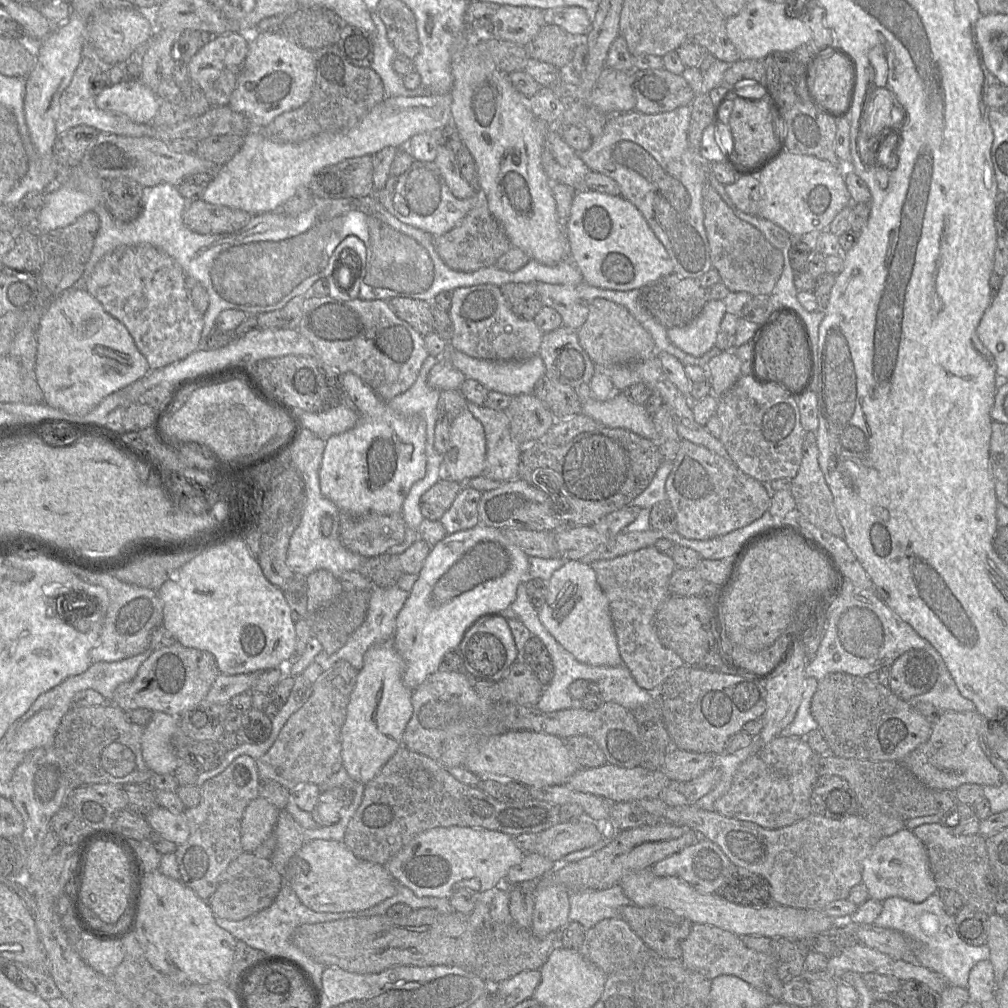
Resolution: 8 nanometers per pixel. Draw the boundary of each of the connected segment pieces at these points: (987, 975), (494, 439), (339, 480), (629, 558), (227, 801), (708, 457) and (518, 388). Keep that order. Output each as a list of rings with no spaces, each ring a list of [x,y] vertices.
[[[989,959],[981,960],[973,965],[966,988],[969,993],[968,1002],[981,1004],[995,996],[996,982],[993,965]]]
[[[468,402],[467,408],[480,421],[485,433],[486,458],[481,476],[503,483],[518,478],[523,447],[510,433],[506,412],[478,406],[472,402]]]
[[[354,373],[343,374],[342,384],[356,406],[359,419],[352,429],[331,436],[325,441],[319,470],[320,490],[342,513],[352,516],[399,513],[410,488],[422,479],[426,472],[426,423],[420,416],[402,416],[393,412],[387,401],[382,400]]]
[[[649,546],[613,559],[596,560],[590,566],[609,601],[622,663],[639,687],[656,691],[675,670],[685,665],[677,653],[661,642],[654,625],[657,610],[671,595],[669,580],[677,568],[674,560]]]
[[[240,755],[222,773],[204,782],[197,806],[184,810],[190,835],[175,851],[180,881],[202,900],[207,901],[213,895],[219,876],[244,852],[241,820],[247,805],[259,796],[259,778],[256,760],[249,755]]]
[[[682,439],[665,490],[676,515],[676,531],[684,538],[707,540],[742,528],[760,518],[771,505],[762,482],[708,448]]]
[[[450,350],[446,356],[467,379],[478,381],[488,391],[496,391],[509,396],[533,393],[535,383],[546,373],[545,364],[539,354],[523,361],[477,359],[457,350]]]

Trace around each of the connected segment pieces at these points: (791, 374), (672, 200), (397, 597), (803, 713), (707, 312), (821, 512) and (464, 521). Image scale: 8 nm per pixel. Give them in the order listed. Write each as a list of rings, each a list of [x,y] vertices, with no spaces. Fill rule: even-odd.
[[[781,315],[768,327],[755,346],[756,371],[761,376],[784,383],[790,389],[802,388],[809,374],[807,345],[801,327],[796,319],[789,315]]]
[[[681,106],[669,112],[657,114],[644,114],[636,110],[607,115],[606,123],[602,134],[598,137],[592,137],[593,141],[589,149],[577,152],[582,161],[588,166],[591,171],[602,173],[613,179],[620,187],[620,195],[634,204],[642,213],[648,225],[661,241],[666,251],[668,252],[673,265],[674,273],[680,277],[698,279],[712,268],[710,259],[709,243],[704,227],[704,211],[702,205],[702,191],[706,181],[708,181],[709,162],[707,162],[700,154],[700,151],[693,149],[688,142],[688,131],[691,119],[691,106]]]
[[[397,585],[390,588],[374,587],[371,591],[367,616],[362,625],[349,637],[342,648],[333,654],[327,654],[322,650],[315,656],[314,661],[322,667],[323,671],[331,668],[338,661],[347,661],[359,672],[364,664],[364,654],[371,646],[393,639],[397,615],[408,596],[409,592],[401,590]]]
[[[806,677],[802,700],[795,718],[779,736],[797,736],[804,738],[810,731],[819,727],[811,714],[811,701],[817,688],[818,681],[815,678]]]
[[[710,300],[690,324],[668,329],[668,338],[682,351],[696,357],[702,356],[715,346],[726,313],[722,300]]]
[[[808,431],[802,446],[801,465],[796,476],[791,481],[790,491],[795,500],[796,510],[818,528],[844,539],[844,529],[837,517],[833,495],[820,468],[818,457],[819,449],[816,432]]]
[[[463,485],[451,507],[439,520],[447,534],[469,530],[479,524],[478,503],[481,495],[482,492]]]

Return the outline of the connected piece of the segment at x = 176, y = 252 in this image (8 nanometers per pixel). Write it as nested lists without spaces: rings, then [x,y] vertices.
[[[160,184],[153,187],[143,187],[142,191],[143,195],[143,211],[140,216],[132,221],[132,222],[121,222],[114,219],[110,213],[107,211],[103,202],[100,202],[93,212],[99,218],[99,229],[95,238],[94,246],[92,249],[91,256],[85,266],[85,270],[78,284],[73,287],[84,287],[85,283],[90,276],[95,265],[108,253],[113,252],[116,249],[126,246],[132,246],[137,244],[151,244],[160,250],[164,251],[170,257],[172,257],[183,269],[186,277],[190,276],[198,280],[207,290],[209,295],[209,305],[206,312],[203,314],[203,329],[201,333],[201,345],[204,347],[204,340],[207,336],[215,329],[215,320],[217,316],[224,310],[240,310],[245,312],[247,315],[258,315],[264,312],[270,312],[274,310],[281,310],[292,298],[296,296],[308,296],[311,291],[312,285],[321,278],[327,278],[332,275],[336,270],[344,273],[345,270],[351,268],[352,271],[356,268],[356,279],[357,279],[357,271],[359,278],[359,295],[358,299],[361,300],[385,300],[389,301],[391,298],[395,297],[404,297],[404,298],[412,298],[416,300],[423,300],[426,302],[432,302],[433,299],[441,292],[444,291],[453,291],[457,288],[461,287],[470,287],[482,284],[492,284],[500,287],[506,283],[550,283],[550,284],[562,284],[562,285],[577,285],[582,283],[583,276],[577,266],[572,262],[571,259],[566,259],[561,261],[553,266],[548,266],[542,264],[536,260],[530,259],[525,266],[519,269],[516,272],[507,272],[504,270],[500,270],[495,266],[489,266],[481,268],[474,272],[460,272],[455,271],[449,268],[440,258],[438,253],[436,252],[433,244],[433,236],[427,232],[404,224],[395,216],[393,216],[390,212],[387,211],[383,205],[376,198],[376,193],[373,195],[365,196],[365,197],[357,197],[357,198],[340,198],[340,199],[324,199],[324,198],[316,198],[315,203],[311,208],[307,211],[296,215],[289,216],[285,215],[280,211],[272,211],[267,213],[261,213],[258,215],[253,215],[250,222],[242,229],[233,232],[233,233],[224,233],[224,234],[199,234],[189,229],[183,220],[183,215],[188,205],[188,201],[180,194],[177,187],[171,184]]]

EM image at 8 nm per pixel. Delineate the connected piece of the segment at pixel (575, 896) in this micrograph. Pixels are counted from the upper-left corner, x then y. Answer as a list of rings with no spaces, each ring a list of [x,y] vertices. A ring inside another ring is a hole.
[[[614,885],[602,890],[573,892],[570,894],[569,921],[581,924],[587,932],[604,919],[619,918],[621,909],[631,904],[620,885]]]

